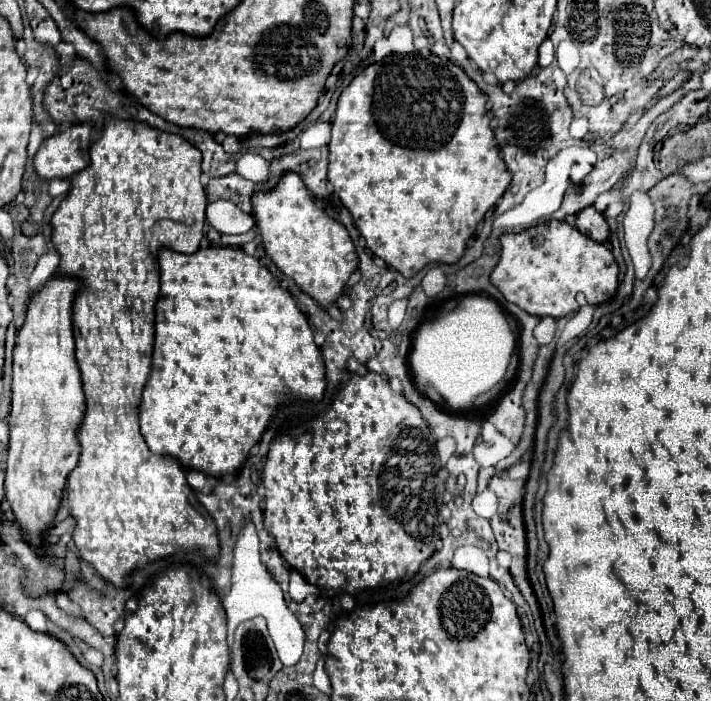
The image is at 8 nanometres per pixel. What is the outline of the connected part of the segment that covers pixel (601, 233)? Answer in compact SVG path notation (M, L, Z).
M585 207L581 213L577 213L575 227L583 235L587 235L589 239L599 241L599 243L603 243L609 237L609 227L605 223L605 217L599 211L595 211L595 207Z

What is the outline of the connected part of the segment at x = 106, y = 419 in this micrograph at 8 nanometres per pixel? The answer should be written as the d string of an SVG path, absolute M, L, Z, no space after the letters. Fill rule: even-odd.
M105 115L105 125L101 131L101 137L93 141L89 149L89 167L85 167L81 173L75 173L71 177L71 187L67 197L61 201L59 209L51 217L51 245L59 253L61 263L57 267L57 275L65 277L75 277L79 279L79 289L75 293L73 301L73 333L75 333L75 347L77 347L77 363L81 369L81 381L83 381L83 393L85 393L85 417L79 425L77 441L81 445L81 455L77 467L71 471L67 479L67 499L71 507L71 515L77 521L77 529L73 533L73 541L77 549L81 551L81 557L89 561L95 571L109 583L113 585L127 585L127 575L137 569L147 565L149 561L155 561L159 557L173 555L177 551L189 551L189 549L201 549L207 559L215 559L219 553L219 541L217 541L217 529L209 513L203 509L203 505L197 501L193 489L185 481L183 467L175 457L171 455L155 455L149 445L145 443L141 431L139 431L139 419L137 419L137 407L141 399L143 385L147 381L147 375L151 371L151 353L153 353L153 317L155 317L155 301L159 295L159 265L157 265L157 251L159 247L167 247L173 251L183 251L183 253L195 253L199 249L199 241L205 233L205 207L207 207L207 195L205 187L201 185L201 153L195 149L187 139L165 133L159 129L149 127L147 123L137 123L129 119L117 119L113 115Z

